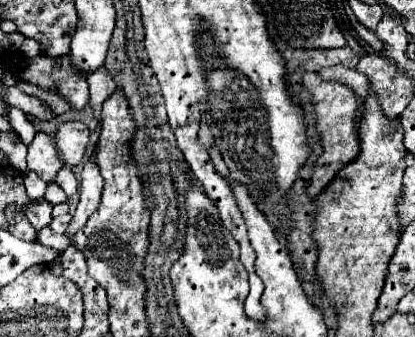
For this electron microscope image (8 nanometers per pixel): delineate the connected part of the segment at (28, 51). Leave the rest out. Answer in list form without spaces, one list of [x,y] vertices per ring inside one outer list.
[[[25,37],[25,41],[23,41],[23,45],[19,47],[19,51],[21,51],[25,57],[37,57],[37,55],[41,53],[41,49],[39,49],[39,41],[35,41],[35,39],[27,39],[27,37]]]

